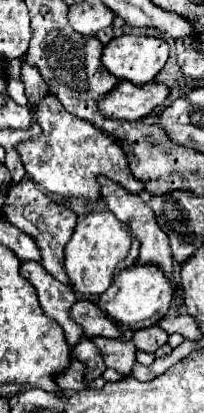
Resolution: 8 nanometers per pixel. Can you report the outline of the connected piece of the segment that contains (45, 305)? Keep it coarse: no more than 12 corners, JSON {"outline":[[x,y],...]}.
{"outline":[[36,261],[20,273],[36,287],[42,311],[62,325],[74,347],[84,335],[70,319],[74,291]]}

